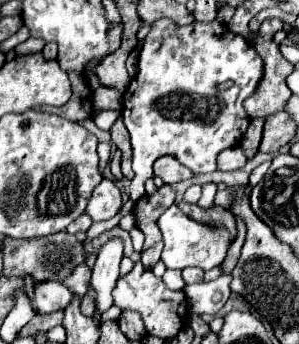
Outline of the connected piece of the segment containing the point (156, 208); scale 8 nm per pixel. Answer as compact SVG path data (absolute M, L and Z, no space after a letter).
M163 185L161 189L157 189L155 195L145 195L145 197L141 197L141 201L135 203L137 227L145 233L143 249L149 249L149 247L153 247L155 243L159 243L163 239L161 231L157 227L157 219L173 203L175 203L175 193L169 185Z

